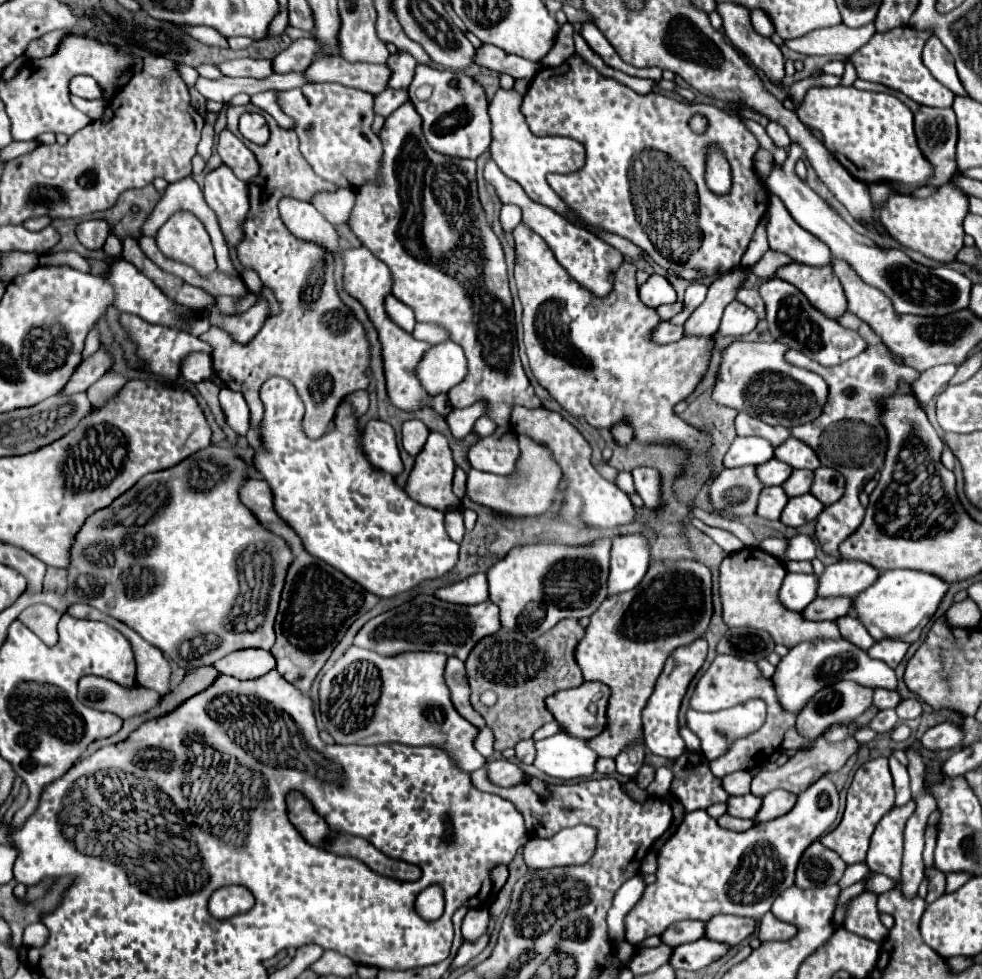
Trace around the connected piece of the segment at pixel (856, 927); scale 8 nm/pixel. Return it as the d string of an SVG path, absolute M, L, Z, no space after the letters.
M862 892L860 896L852 898L846 904L846 914L844 914L844 928L870 938L874 942L882 942L888 934L888 930L882 926L876 910L876 894Z

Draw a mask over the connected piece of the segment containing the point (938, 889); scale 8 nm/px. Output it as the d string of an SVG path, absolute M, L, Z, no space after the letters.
M930 868L926 870L926 876L930 878L930 884L928 884L928 896L926 896L926 902L934 902L938 900L944 892L946 892L946 876L942 872L938 872L936 868Z

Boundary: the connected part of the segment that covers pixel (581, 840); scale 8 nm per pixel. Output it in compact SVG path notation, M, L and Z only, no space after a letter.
M564 828L552 838L530 838L524 844L524 862L530 870L584 864L594 854L594 828Z

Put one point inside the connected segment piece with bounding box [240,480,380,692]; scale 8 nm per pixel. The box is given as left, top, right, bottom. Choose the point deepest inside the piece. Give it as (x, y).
(318, 604)

